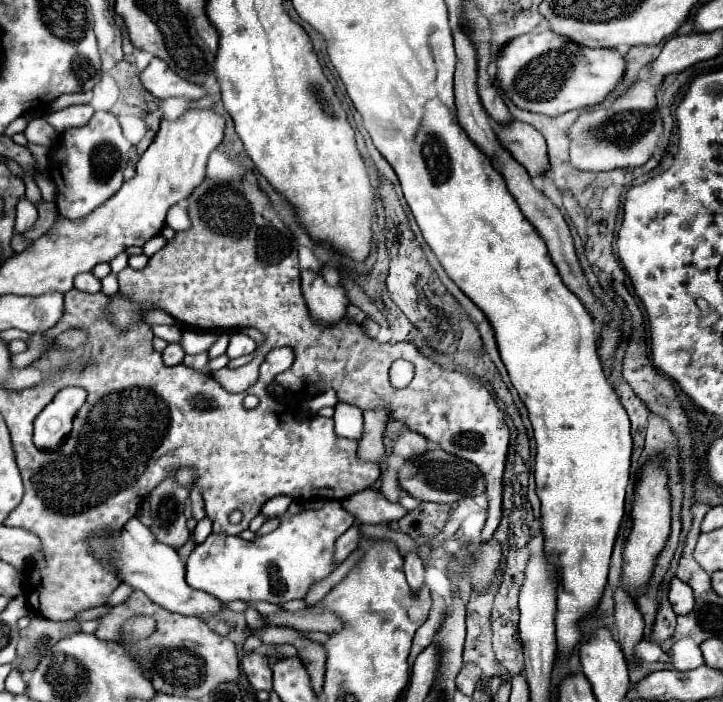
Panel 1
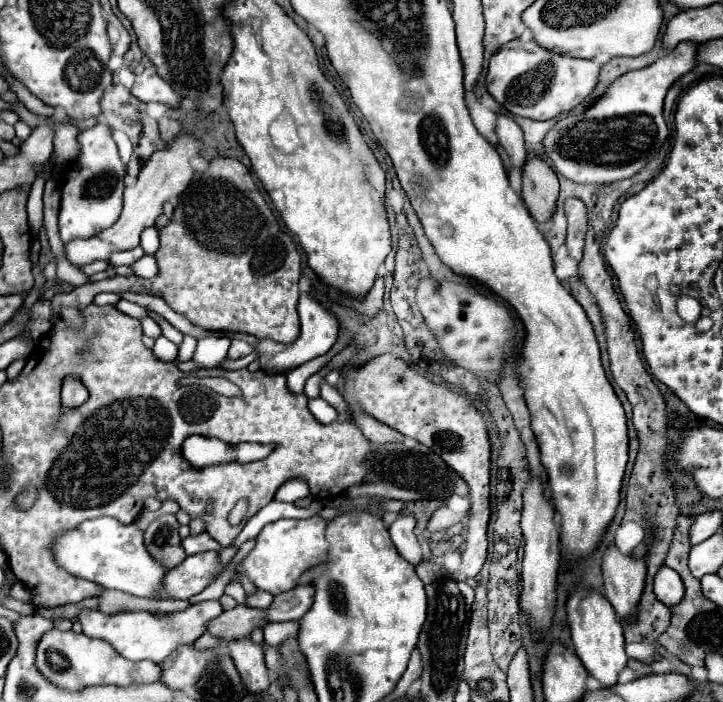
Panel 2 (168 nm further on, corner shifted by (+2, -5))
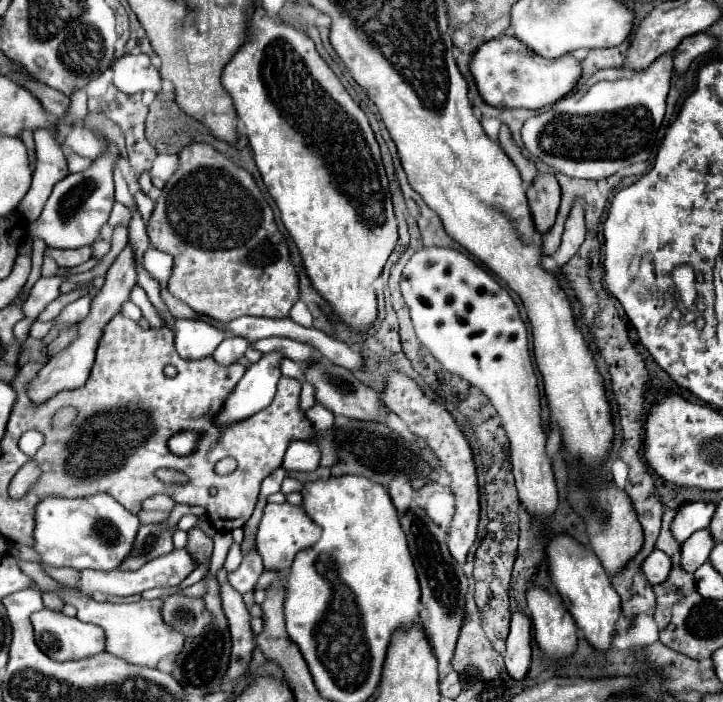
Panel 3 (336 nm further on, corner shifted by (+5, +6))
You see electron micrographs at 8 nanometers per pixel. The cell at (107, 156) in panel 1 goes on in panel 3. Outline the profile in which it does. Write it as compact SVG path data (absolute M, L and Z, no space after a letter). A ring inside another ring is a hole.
M110 145L110 151L98 157L90 169L86 169L84 173L70 173L68 177L58 181L42 209L42 215L28 225L28 231L36 233L36 237L42 237L48 247L56 249L78 249L84 245L92 245L100 237L100 231L106 225L112 211L114 203L112 167L116 157L118 149Z

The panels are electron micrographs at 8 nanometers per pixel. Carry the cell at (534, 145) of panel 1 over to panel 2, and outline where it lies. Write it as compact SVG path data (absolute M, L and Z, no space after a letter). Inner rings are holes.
M529 154L523 166L523 202L537 222L545 222L557 206L559 182L551 166L537 154Z

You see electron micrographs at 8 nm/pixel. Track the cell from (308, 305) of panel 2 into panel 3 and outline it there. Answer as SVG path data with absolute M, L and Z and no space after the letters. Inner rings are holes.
M274 351L266 353L258 363L254 363L228 395L220 413L214 415L214 425L226 427L268 407L274 399L276 383L280 379L282 357L282 353Z

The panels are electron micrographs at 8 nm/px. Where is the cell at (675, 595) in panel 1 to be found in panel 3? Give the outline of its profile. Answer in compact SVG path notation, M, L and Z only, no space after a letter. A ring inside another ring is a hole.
M656 549L644 559L642 573L650 581L650 585L658 585L658 583L666 581L666 577L670 575L670 567L672 567L670 557L666 557L666 553Z

